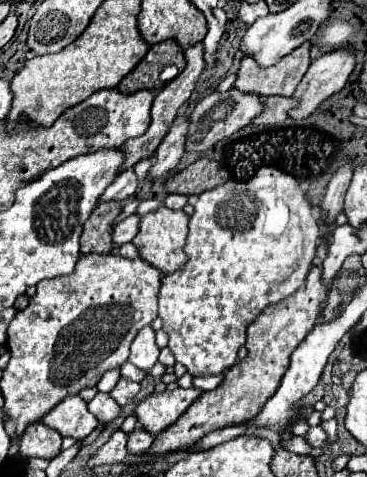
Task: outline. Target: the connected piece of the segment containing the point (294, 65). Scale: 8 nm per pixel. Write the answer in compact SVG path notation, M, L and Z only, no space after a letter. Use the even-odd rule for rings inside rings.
M306 42L306 46L296 48L292 54L288 54L268 70L258 70L252 58L242 58L234 88L244 94L258 94L260 98L266 98L272 94L292 96L298 82L304 76L304 70L310 66L308 50L310 50L310 44Z

